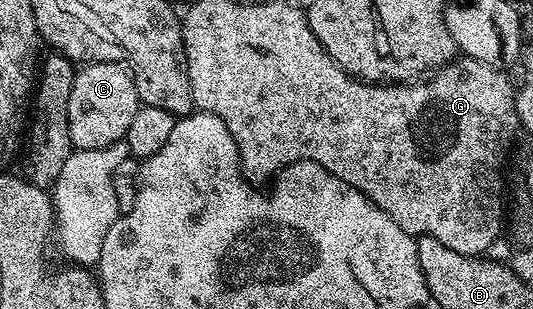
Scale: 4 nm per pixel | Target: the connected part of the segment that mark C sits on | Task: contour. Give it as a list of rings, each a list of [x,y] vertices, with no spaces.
[[[96,61],[86,63],[75,72],[72,83],[72,95],[68,95],[68,135],[74,149],[99,149],[108,147],[112,143],[123,140],[132,123],[136,111],[140,107],[134,74],[126,68],[125,64],[116,61]]]

